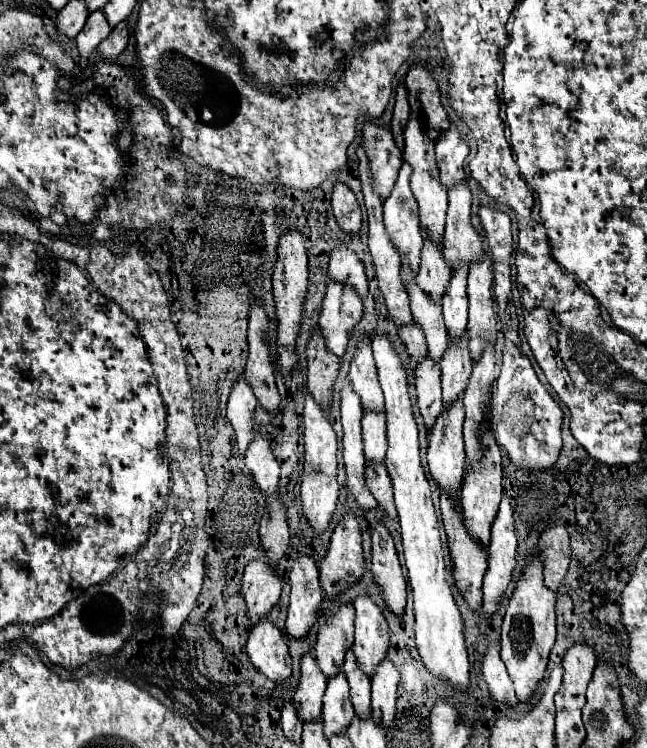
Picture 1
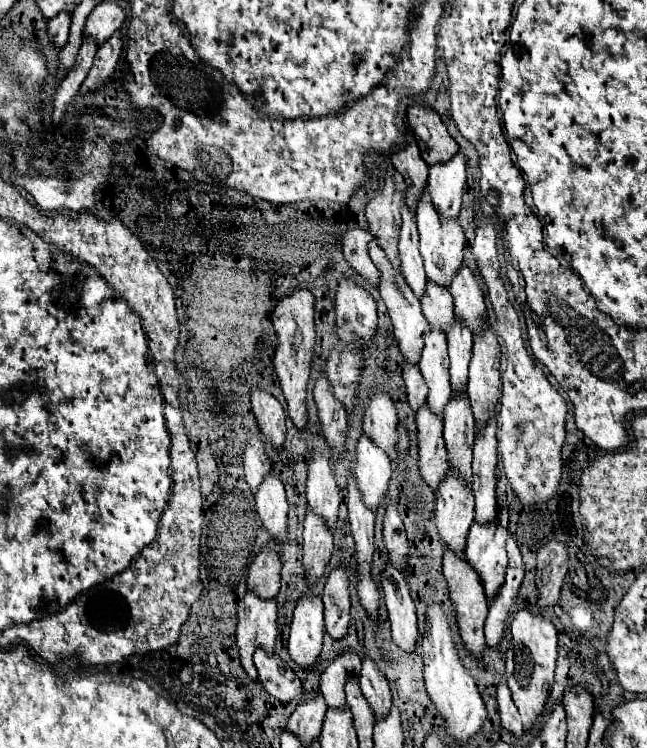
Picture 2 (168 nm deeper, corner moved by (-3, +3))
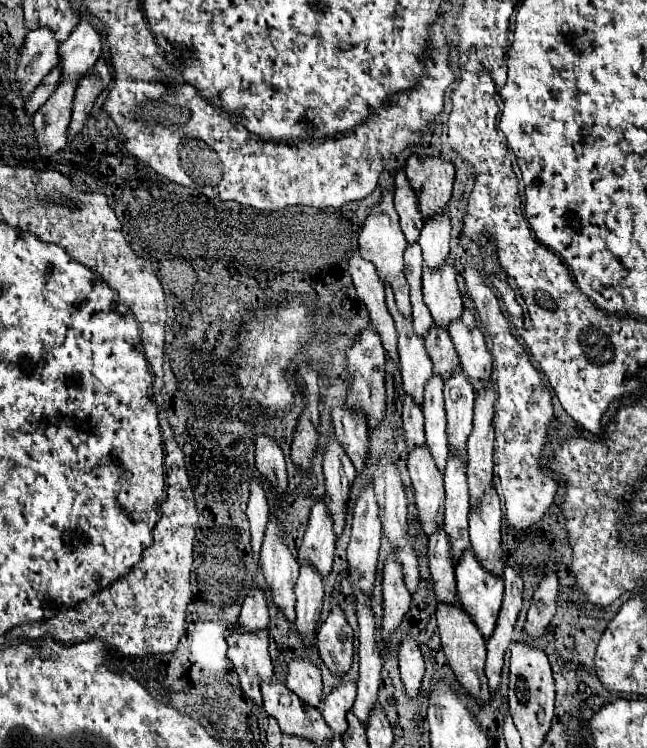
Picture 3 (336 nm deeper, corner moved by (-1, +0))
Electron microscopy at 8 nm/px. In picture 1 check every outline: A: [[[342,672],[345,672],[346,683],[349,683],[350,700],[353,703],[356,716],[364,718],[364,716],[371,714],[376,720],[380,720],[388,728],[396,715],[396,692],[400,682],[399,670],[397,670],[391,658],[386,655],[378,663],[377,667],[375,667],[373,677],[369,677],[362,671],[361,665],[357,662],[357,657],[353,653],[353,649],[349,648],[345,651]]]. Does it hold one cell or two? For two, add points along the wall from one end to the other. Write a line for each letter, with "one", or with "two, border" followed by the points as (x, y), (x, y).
A: two, border (371, 677), (369, 680), (371, 688), (369, 706), (371, 713)

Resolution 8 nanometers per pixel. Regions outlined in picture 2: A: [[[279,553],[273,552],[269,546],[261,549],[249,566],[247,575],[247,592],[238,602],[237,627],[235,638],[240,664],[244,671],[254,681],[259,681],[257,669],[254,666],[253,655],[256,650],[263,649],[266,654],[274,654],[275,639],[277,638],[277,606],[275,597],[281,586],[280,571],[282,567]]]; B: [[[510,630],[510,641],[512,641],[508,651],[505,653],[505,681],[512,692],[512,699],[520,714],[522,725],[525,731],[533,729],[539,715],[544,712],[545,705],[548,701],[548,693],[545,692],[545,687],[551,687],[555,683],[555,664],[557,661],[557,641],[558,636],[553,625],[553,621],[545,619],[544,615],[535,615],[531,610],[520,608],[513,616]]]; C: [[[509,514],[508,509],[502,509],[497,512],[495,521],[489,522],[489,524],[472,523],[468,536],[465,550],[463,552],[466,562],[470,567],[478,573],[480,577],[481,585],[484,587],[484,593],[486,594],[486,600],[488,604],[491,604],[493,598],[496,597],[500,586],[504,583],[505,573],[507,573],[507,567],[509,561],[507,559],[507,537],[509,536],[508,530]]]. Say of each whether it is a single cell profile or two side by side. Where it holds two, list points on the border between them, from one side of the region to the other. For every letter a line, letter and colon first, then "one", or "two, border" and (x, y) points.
A: two, border (247, 590), (249, 589), (259, 598), (274, 599)
B: one
C: one

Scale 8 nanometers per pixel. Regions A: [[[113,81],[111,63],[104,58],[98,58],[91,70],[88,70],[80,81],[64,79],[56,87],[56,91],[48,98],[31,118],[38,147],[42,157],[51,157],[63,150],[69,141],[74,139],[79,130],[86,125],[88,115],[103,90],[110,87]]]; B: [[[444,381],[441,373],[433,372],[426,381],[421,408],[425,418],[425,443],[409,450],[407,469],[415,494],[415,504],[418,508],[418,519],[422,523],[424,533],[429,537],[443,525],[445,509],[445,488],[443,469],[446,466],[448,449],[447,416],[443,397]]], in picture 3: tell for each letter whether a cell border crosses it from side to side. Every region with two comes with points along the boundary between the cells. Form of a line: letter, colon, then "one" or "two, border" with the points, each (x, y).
A: two, border (79, 81), (73, 94), (71, 117), (67, 128), (66, 137), (69, 140)
B: two, border (425, 443), (431, 452), (433, 460), (441, 470)

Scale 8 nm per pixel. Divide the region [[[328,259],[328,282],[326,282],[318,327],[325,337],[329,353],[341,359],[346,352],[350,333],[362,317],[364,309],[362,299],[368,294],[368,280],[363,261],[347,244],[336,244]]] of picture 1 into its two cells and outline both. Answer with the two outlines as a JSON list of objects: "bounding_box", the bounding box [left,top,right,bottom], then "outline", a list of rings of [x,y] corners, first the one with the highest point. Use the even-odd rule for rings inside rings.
[{"bounding_box":[328,244,368,299],"outline":[[[336,244],[329,255],[328,279],[351,284],[362,299],[368,294],[368,280],[363,261],[347,244]]]},{"bounding_box":[318,279,364,356],"outline":[[[328,279],[318,327],[325,337],[329,353],[344,356],[350,333],[360,322],[364,306],[362,296],[351,284]]]}]

